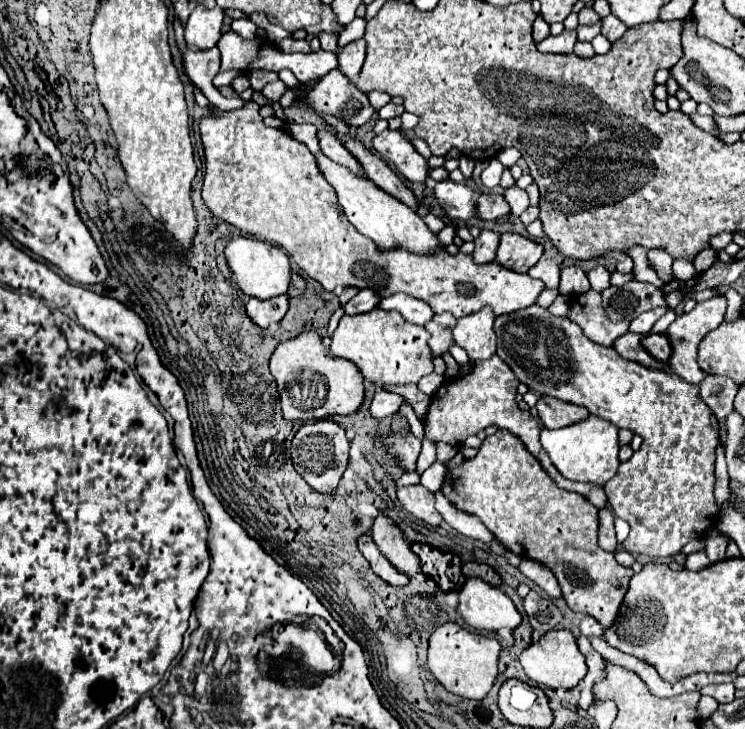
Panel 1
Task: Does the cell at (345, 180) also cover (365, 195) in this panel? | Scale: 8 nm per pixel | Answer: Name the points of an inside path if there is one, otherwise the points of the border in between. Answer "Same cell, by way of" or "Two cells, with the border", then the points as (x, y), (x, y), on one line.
Same cell, by way of (356, 188)

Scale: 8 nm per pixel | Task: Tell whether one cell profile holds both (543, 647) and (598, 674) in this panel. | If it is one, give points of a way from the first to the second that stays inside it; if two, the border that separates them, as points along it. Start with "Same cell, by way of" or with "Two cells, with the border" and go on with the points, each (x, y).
Two cells, with the border (576, 637), (576, 644), (578, 645), (578, 650), (580, 650), (580, 652), (584, 655), (587, 666), (586, 676), (584, 676), (584, 679), (580, 683)

